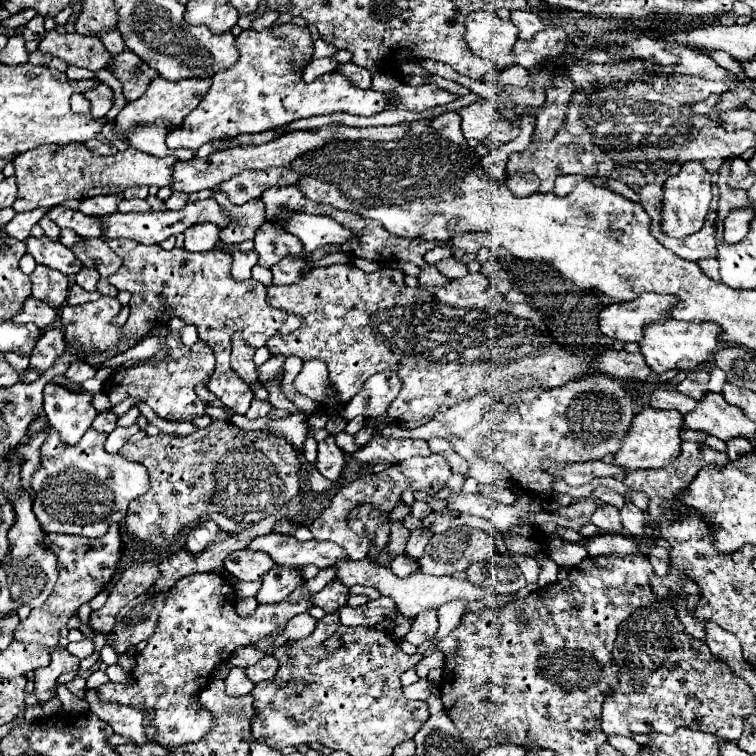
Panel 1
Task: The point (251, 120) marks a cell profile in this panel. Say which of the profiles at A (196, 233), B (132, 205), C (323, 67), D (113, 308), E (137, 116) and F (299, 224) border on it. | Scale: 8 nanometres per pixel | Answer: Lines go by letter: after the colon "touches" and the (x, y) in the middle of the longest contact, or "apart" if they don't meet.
A: apart
B: apart
C: touches (316, 77)
D: apart
E: touches (198, 103)
F: apart

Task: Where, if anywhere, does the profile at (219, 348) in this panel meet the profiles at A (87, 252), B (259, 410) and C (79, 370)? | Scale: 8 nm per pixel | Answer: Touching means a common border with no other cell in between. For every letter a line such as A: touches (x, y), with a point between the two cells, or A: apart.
A: touches (115, 253)
B: touches (249, 407)
C: touches (88, 363)

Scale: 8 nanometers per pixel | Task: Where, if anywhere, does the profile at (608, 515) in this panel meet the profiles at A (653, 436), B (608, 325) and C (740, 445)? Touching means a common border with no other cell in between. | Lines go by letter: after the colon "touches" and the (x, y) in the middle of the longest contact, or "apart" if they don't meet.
A: apart
B: apart
C: apart

